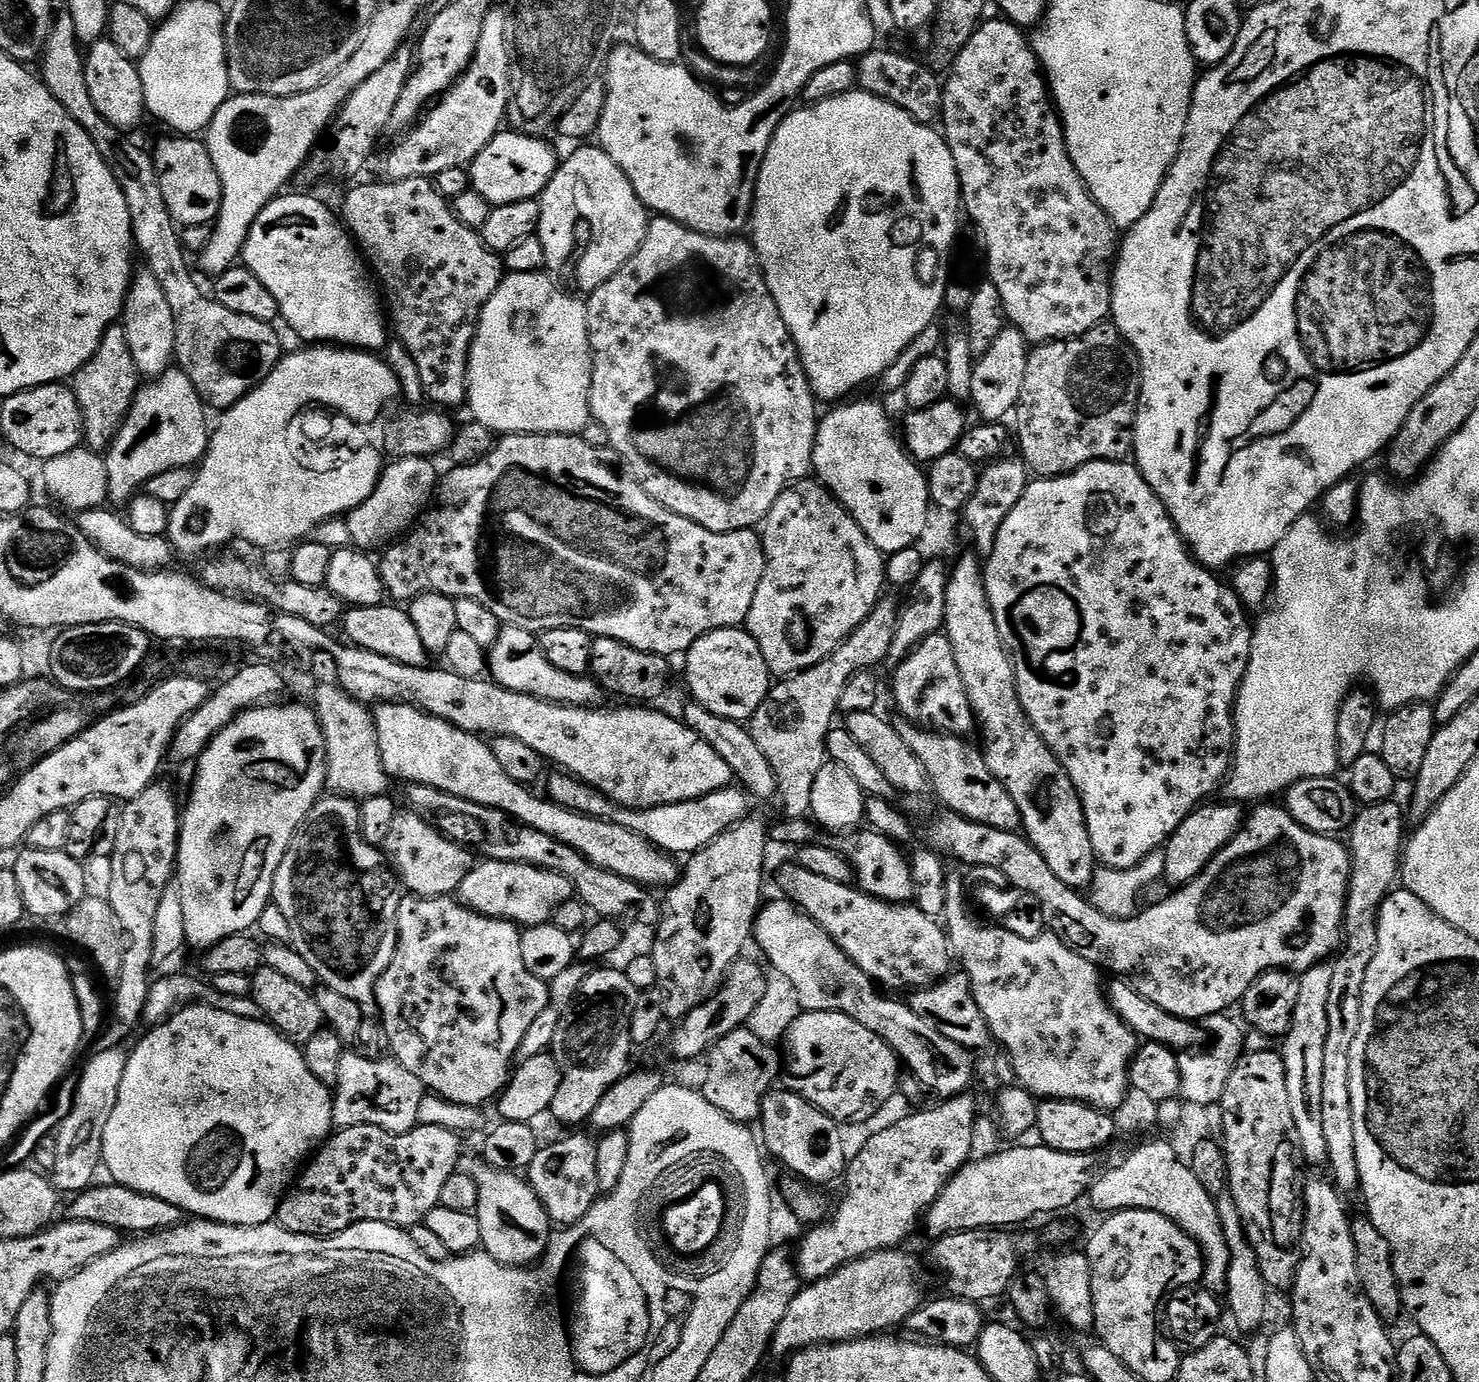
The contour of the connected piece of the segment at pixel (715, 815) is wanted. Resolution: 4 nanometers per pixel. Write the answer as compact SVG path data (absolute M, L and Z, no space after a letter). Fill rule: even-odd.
M563 770L553 771L553 776L547 777L547 799L576 812L593 816L599 820L608 820L612 824L622 826L650 842L661 852L667 852L673 858L687 858L694 852L701 852L710 846L722 834L726 834L735 824L741 824L749 819L748 804L750 797L743 788L729 786L722 790L714 790L710 794L698 797L697 800L687 800L677 804L663 804L654 808L624 808L616 804L606 794L602 794L594 786L579 780Z

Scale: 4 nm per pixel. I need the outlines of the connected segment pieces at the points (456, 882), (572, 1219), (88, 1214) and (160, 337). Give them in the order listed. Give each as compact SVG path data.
M411 810L397 811L390 822L390 830L384 839L382 851L401 885L413 896L452 896L459 893L462 878L466 878L466 874L470 874L470 870L474 867L474 856L469 849L450 842L450 838L446 838L434 825Z
M580 1130L573 1136L564 1136L553 1144L545 1143L534 1154L534 1162L530 1162L526 1179L531 1184L534 1194L542 1202L546 1214L553 1225L571 1226L577 1224L586 1214L590 1214L602 1193L598 1186L598 1150L593 1137L583 1136Z
M107 1182L99 1188L93 1186L71 1197L67 1215L73 1220L82 1222L98 1222L102 1226L114 1226L122 1234L128 1232L144 1232L140 1234L155 1234L165 1232L167 1228L175 1228L185 1223L186 1213L171 1202L165 1202L154 1194L142 1194L138 1190L130 1190L115 1182Z
M137 271L133 275L132 284L128 287L128 297L124 300L122 323L134 366L140 371L141 377L155 378L161 376L167 368L173 367L176 354L174 310L170 310L170 302L166 302L162 285L151 271Z

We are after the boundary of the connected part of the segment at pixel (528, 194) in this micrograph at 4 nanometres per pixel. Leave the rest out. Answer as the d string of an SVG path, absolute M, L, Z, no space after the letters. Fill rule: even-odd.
M515 130L497 132L496 137L472 160L472 189L493 206L539 198L558 167L558 156L556 160L556 152L548 142L539 136L524 136Z

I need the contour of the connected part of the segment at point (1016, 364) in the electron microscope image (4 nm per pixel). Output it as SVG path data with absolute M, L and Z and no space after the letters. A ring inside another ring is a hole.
M1005 326L998 334L998 338L994 338L990 350L986 350L986 354L975 361L970 404L971 407L976 407L981 421L998 424L1007 421L1015 413L1017 406L1020 405L1022 382L1026 382L1029 351L1028 339L1018 329Z

